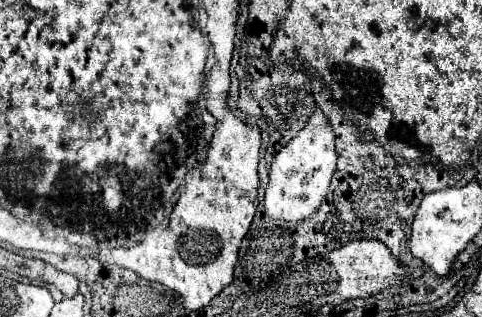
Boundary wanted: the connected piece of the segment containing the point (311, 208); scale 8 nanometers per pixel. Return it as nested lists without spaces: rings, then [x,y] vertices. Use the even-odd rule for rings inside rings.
[[[321,111],[309,119],[307,127],[299,131],[273,159],[269,169],[269,183],[265,189],[265,211],[273,219],[283,219],[287,223],[297,223],[307,219],[321,207],[321,201],[327,195],[331,177],[335,173],[335,135],[327,117]]]

